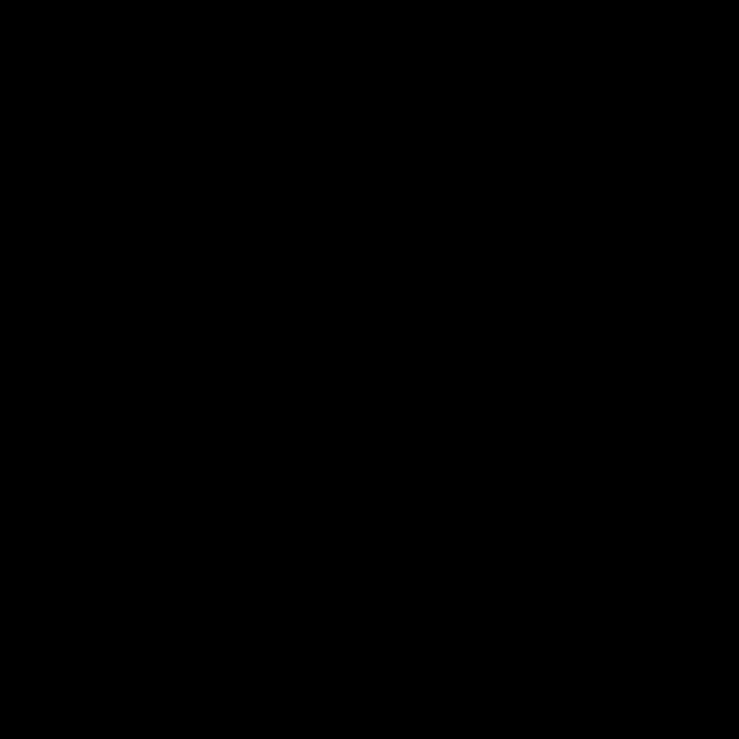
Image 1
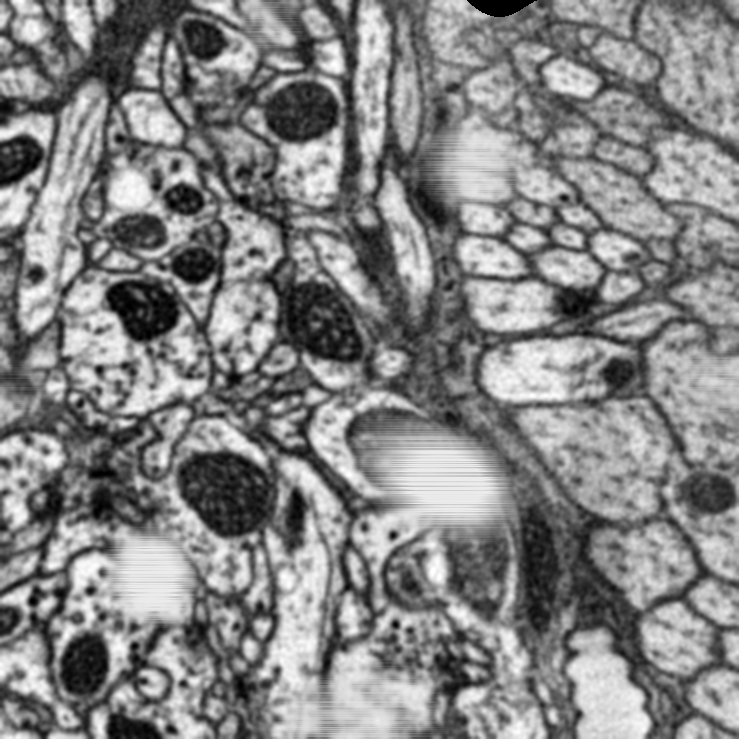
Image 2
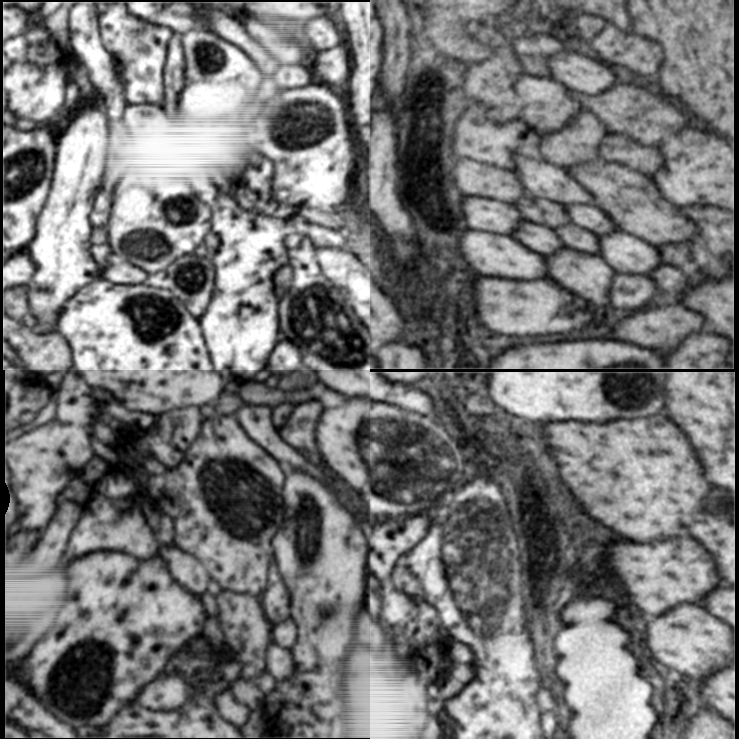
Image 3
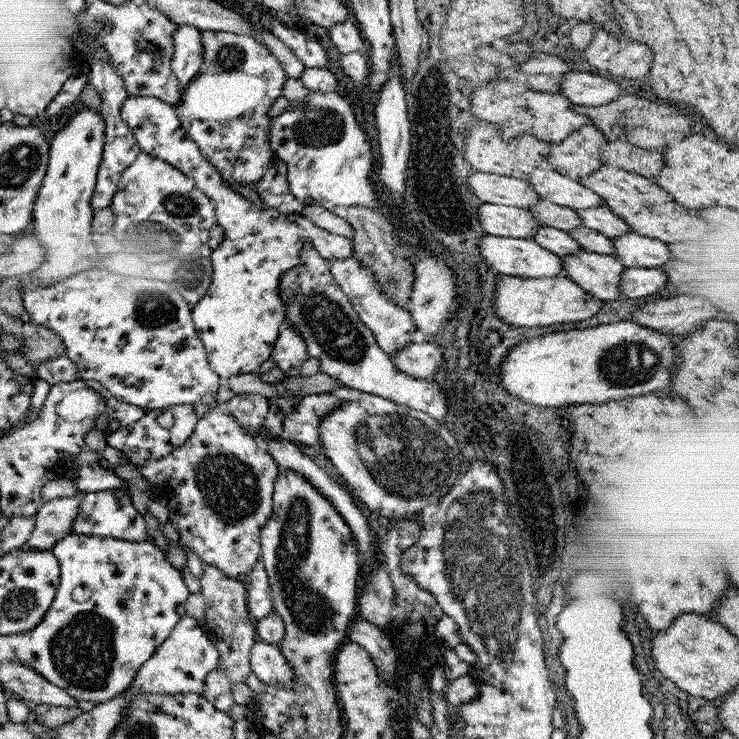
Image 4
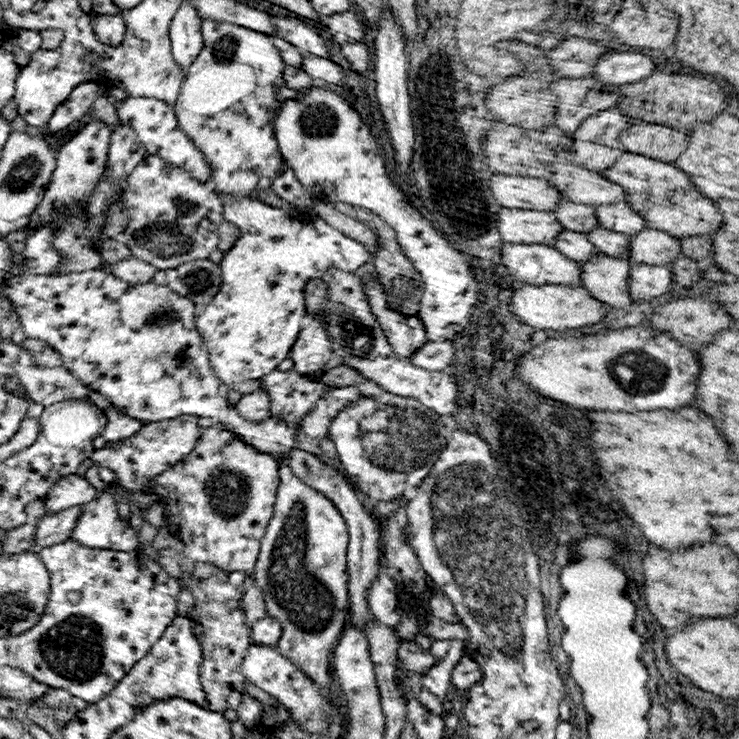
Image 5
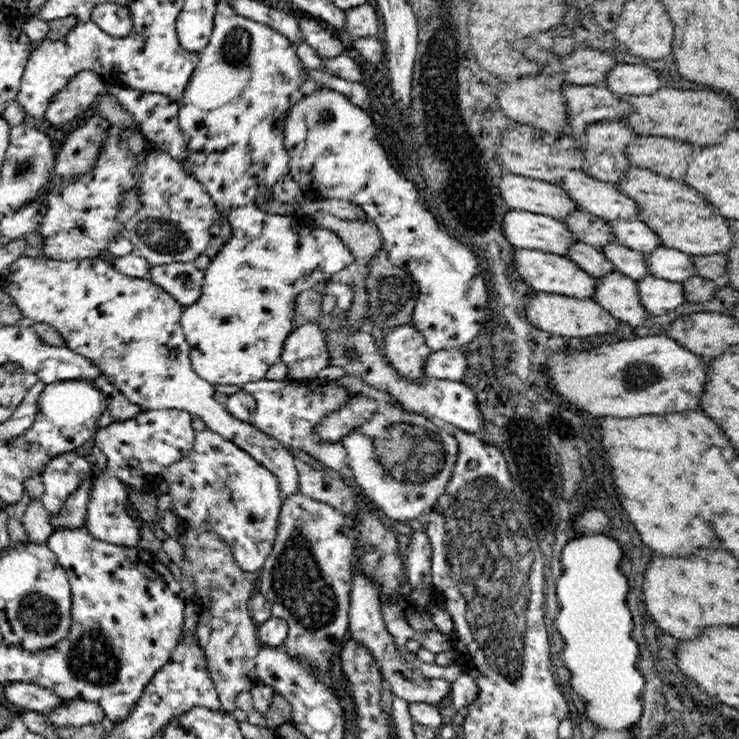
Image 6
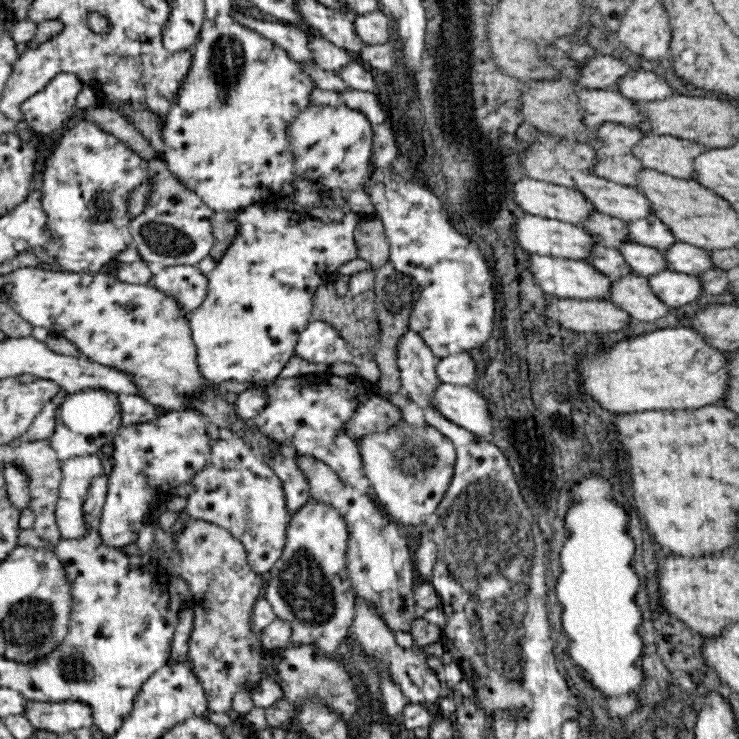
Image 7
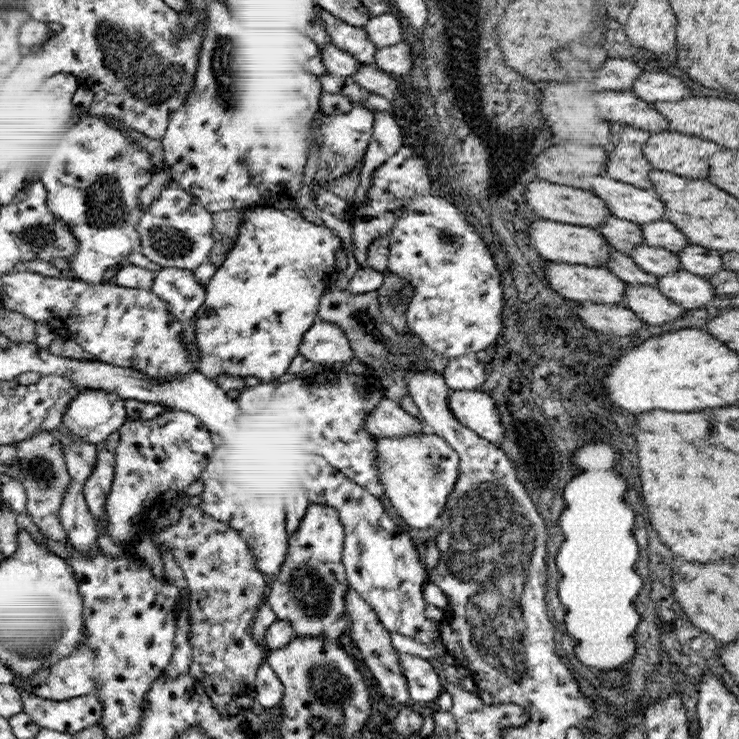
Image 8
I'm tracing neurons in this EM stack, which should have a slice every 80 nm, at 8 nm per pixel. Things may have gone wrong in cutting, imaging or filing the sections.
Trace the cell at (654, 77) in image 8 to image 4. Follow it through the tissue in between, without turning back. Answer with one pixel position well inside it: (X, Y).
(583, 89)

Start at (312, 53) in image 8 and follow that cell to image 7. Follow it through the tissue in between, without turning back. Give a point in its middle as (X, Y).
(296, 43)

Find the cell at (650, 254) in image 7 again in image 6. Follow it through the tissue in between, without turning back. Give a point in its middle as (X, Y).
(626, 261)

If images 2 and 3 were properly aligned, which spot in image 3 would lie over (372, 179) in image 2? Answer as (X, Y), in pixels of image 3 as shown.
(365, 179)

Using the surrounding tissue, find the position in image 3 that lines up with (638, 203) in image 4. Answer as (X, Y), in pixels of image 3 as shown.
(642, 202)

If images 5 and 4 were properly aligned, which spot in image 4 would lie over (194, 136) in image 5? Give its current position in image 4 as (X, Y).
(193, 141)

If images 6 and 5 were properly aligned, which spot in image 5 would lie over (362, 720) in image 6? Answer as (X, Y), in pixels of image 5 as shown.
(362, 715)

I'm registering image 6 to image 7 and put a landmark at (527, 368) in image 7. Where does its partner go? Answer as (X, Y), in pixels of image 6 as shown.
(528, 368)

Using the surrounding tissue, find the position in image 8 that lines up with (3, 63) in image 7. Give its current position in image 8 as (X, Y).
(3, 63)

